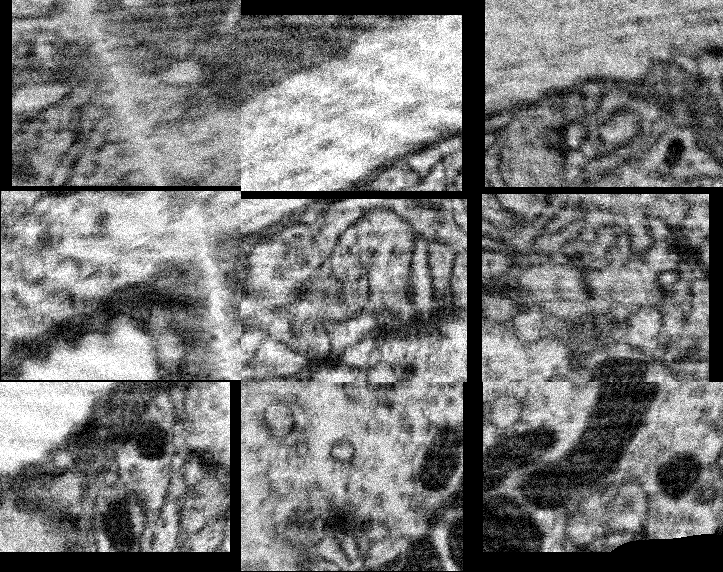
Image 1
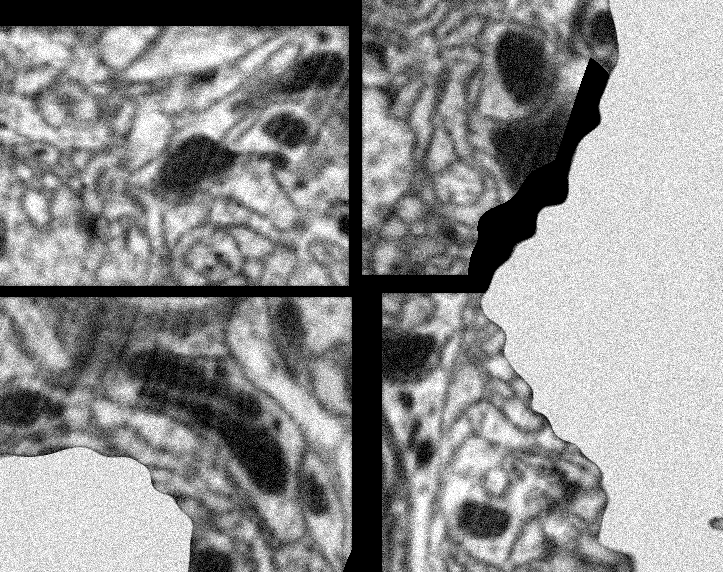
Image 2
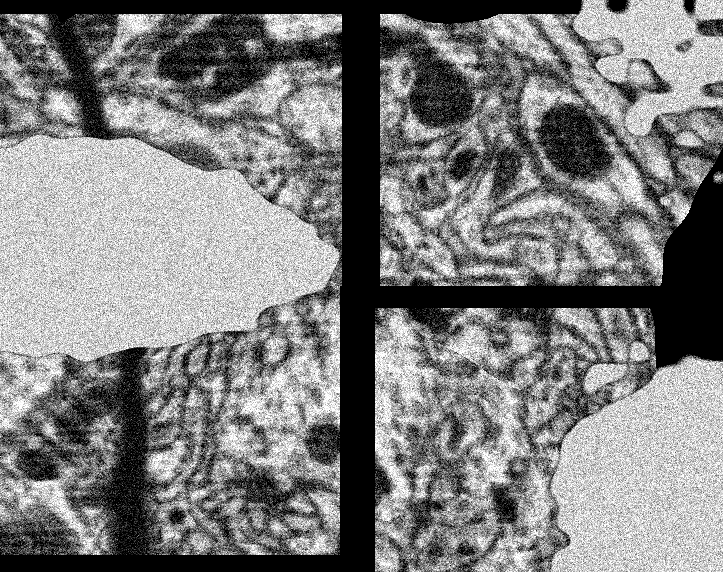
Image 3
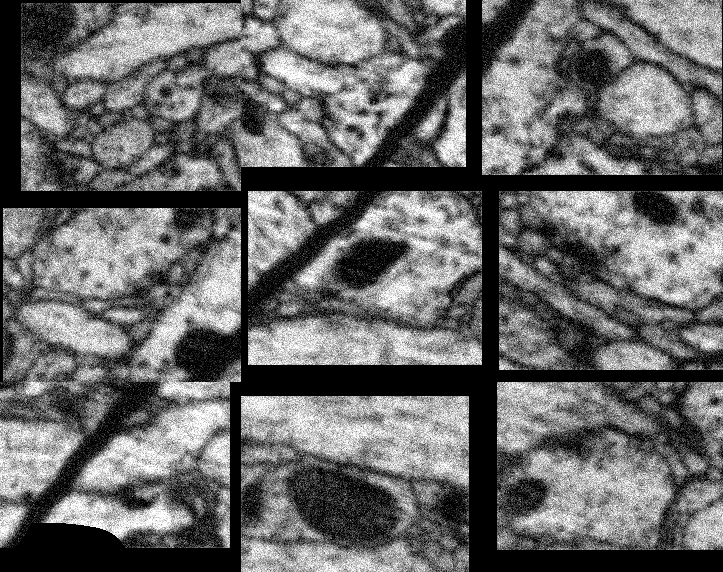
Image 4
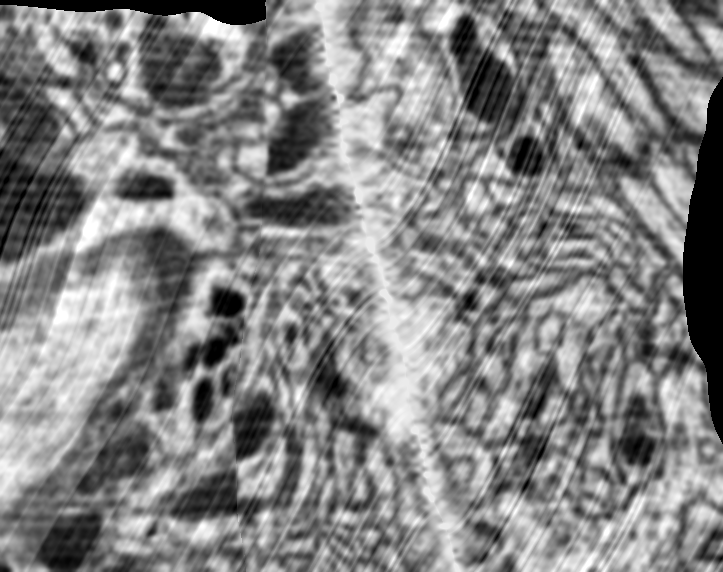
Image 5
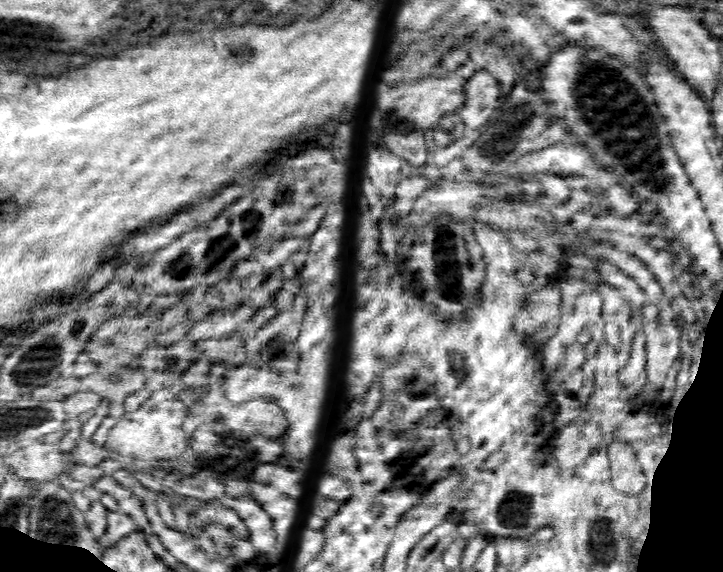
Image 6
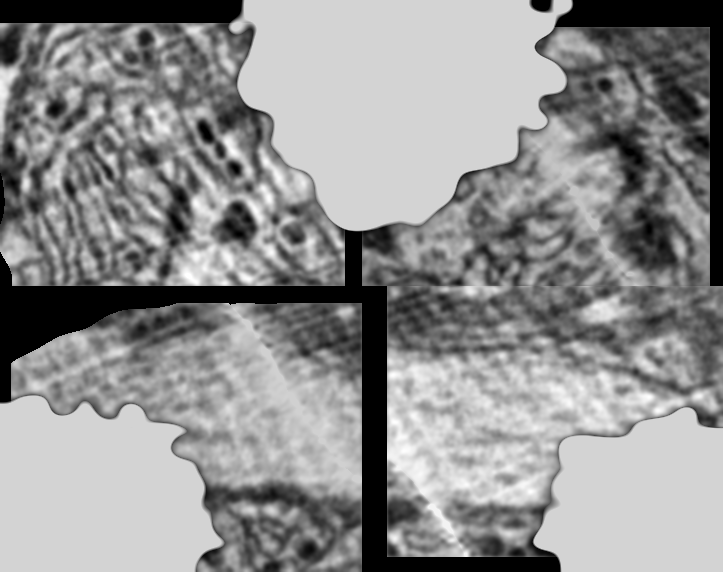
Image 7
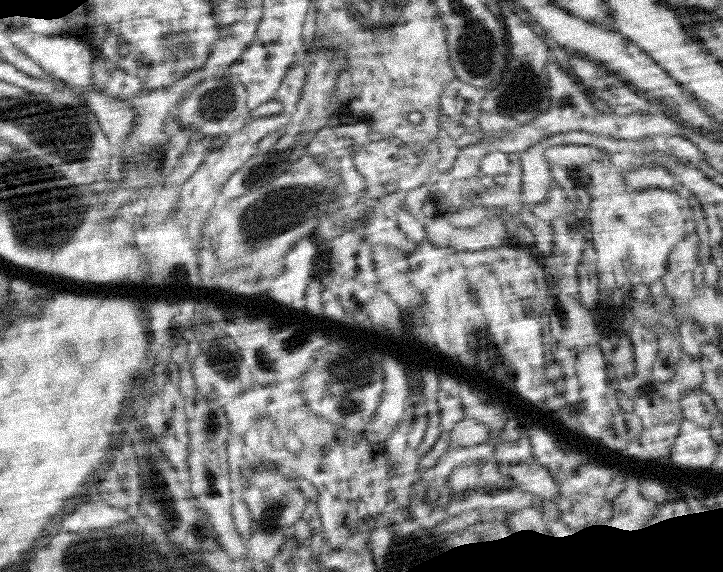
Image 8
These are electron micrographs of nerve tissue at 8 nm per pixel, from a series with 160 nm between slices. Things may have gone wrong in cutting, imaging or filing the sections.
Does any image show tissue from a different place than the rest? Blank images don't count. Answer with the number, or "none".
4

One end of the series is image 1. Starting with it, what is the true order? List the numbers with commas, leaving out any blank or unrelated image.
1, 7, 6, 3, 5, 8, 2

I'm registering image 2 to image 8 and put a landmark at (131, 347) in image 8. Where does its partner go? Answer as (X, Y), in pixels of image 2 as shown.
(88, 359)

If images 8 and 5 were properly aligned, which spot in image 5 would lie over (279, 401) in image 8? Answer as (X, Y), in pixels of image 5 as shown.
(172, 504)

